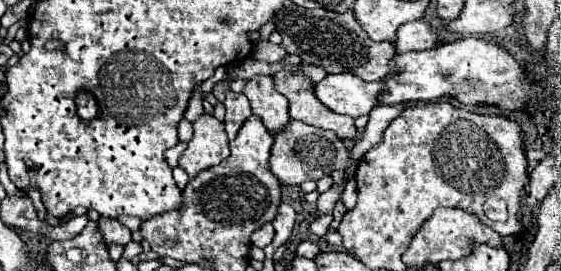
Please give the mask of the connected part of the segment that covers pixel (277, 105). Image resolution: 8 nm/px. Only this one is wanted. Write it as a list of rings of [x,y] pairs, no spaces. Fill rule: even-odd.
[[[254,76],[246,84],[244,94],[252,104],[252,114],[262,120],[272,136],[280,134],[286,124],[290,124],[288,100],[274,90],[272,76]]]

